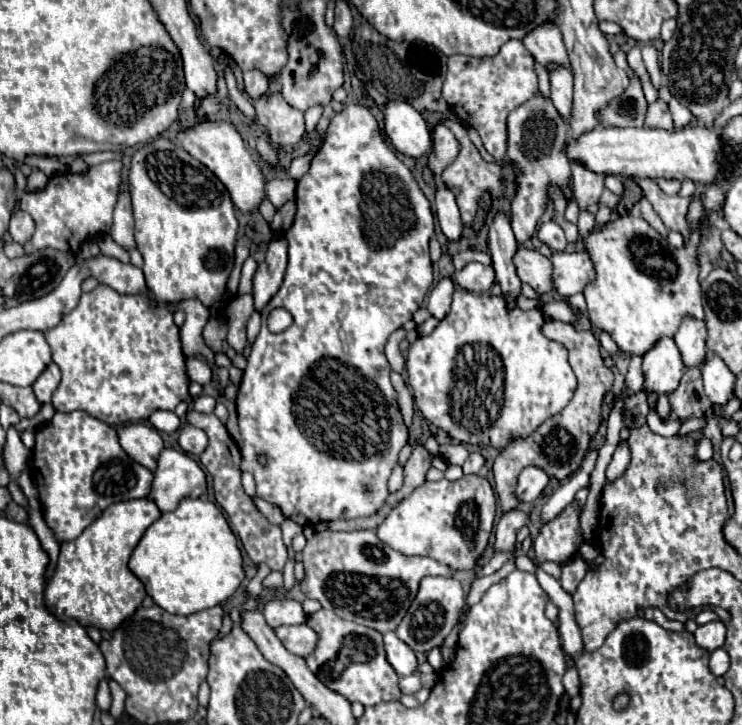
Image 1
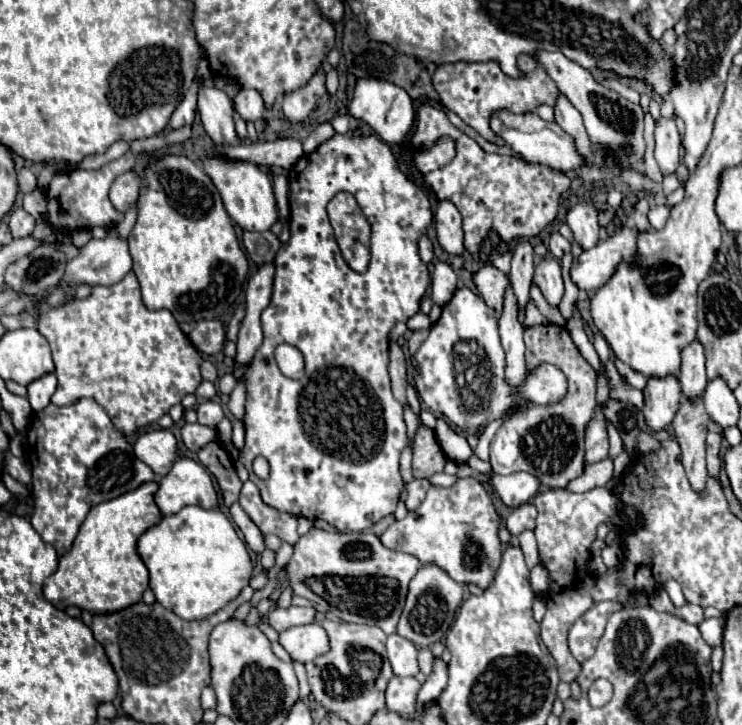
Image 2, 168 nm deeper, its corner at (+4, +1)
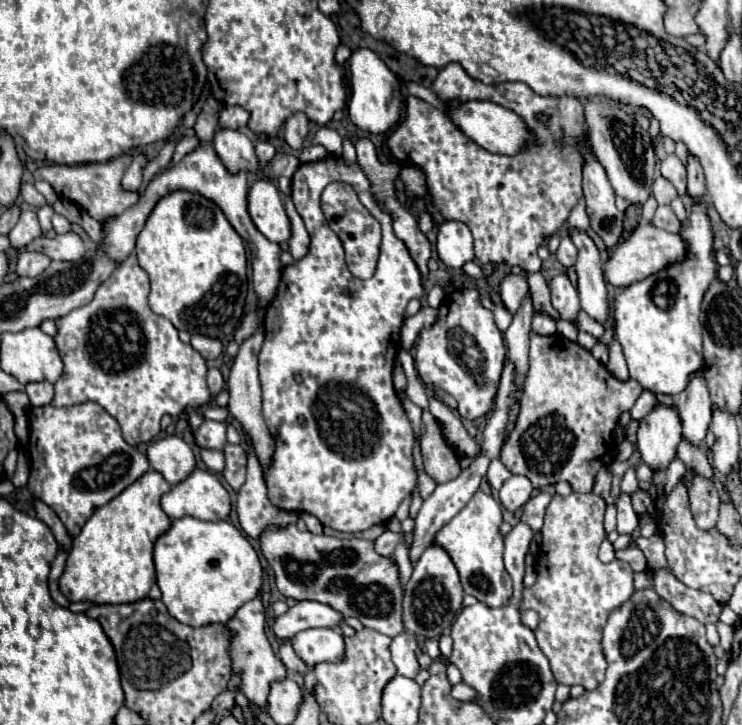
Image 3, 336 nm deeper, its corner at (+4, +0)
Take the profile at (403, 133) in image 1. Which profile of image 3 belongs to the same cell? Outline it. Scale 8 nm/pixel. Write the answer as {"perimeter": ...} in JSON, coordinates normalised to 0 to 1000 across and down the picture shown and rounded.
{"perimeter":[[[497,66],[478,69],[470,80],[470,94],[473,94],[473,132],[468,141],[468,152],[473,168],[500,185],[519,185],[527,174],[538,168],[540,160],[540,124],[535,105]]]}

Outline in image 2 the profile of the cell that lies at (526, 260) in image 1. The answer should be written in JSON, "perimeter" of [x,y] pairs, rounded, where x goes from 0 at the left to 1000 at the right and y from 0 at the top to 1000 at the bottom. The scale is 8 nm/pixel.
{"perimeter":[[[735,354],[721,366],[718,393],[724,393],[737,412],[740,421],[751,423],[759,410],[759,385],[756,385],[756,366],[745,354]]]}

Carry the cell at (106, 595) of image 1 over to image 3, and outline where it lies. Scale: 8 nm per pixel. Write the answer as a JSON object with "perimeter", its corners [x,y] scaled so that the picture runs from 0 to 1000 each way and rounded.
{"perimeter":[[[201,648],[190,659],[185,659],[166,681],[155,684],[144,698],[136,698],[128,703],[128,709],[115,720],[106,739],[101,739],[98,753],[90,767],[90,781],[85,794],[80,797],[82,817],[96,830],[128,830],[128,833],[166,833],[166,830],[185,830],[193,828],[201,819],[201,811],[209,806],[209,778],[206,778],[206,753],[209,745],[222,737],[230,726],[230,714],[217,703],[217,684],[228,679],[230,670],[222,665],[222,659]]]}

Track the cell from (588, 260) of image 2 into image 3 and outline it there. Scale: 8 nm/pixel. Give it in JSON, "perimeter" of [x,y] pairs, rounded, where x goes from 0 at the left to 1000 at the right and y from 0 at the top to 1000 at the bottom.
{"perimeter":[[[864,306],[856,314],[856,320],[848,326],[848,331],[837,334],[821,350],[821,359],[815,361],[813,375],[815,375],[815,383],[818,383],[821,392],[826,392],[826,394],[850,394],[853,389],[869,386],[872,381],[885,378],[904,364],[920,361],[926,356],[926,348],[929,348],[929,339],[926,339],[926,334],[920,331],[918,323],[904,323],[904,320],[883,314],[880,309]]]}

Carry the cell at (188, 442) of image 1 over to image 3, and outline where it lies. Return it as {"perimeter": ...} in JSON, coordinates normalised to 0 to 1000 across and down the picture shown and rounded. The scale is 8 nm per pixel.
{"perimeter":[[[276,579],[268,593],[263,596],[263,610],[271,618],[287,618],[287,621],[301,621],[303,615],[303,599],[306,599],[306,585],[303,582],[290,582],[290,579]]]}

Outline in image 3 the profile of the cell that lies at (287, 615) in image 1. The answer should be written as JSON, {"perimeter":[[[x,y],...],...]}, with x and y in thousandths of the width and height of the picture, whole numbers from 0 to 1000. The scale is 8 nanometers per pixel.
{"perimeter":[[[408,828],[408,830],[400,830],[395,839],[389,839],[387,847],[381,847],[371,855],[368,872],[379,883],[392,883],[406,869],[454,866],[460,858],[465,858],[465,852],[451,839],[433,833],[433,830]]]}

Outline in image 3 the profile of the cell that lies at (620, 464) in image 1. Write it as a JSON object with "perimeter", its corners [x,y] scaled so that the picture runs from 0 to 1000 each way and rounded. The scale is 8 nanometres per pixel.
{"perimeter":[[[770,679],[767,684],[745,684],[729,728],[732,750],[726,778],[721,778],[724,803],[708,811],[702,822],[702,841],[716,839],[726,847],[721,880],[729,899],[743,913],[748,941],[764,946],[783,943],[788,952],[802,952],[815,938],[818,910],[810,894],[813,863],[821,847],[856,817],[850,781],[845,775],[829,772],[813,778],[805,770],[807,750],[815,745],[815,701],[815,690],[802,681]]]}

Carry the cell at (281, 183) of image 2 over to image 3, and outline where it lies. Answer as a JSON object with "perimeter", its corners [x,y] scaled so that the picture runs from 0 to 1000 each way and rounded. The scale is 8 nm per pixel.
{"perimeter":[[[381,270],[381,276],[384,276],[387,295],[389,295],[389,301],[392,301],[392,309],[395,309],[395,326],[392,326],[392,331],[389,331],[389,345],[392,345],[392,350],[395,350],[398,359],[406,359],[406,356],[414,353],[414,348],[416,348],[416,334],[419,334],[419,328],[416,328],[416,320],[411,317],[411,309],[408,309],[406,298],[400,295],[392,273],[389,273],[389,270]]]}

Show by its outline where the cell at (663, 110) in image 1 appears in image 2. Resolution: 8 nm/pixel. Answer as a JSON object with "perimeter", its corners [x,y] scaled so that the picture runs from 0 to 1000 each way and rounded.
{"perimeter":[[[888,161],[883,167],[883,219],[894,239],[910,239],[915,230],[915,178],[907,164]]]}

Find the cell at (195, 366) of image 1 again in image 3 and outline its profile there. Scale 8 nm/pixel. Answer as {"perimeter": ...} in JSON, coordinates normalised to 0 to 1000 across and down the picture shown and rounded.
{"perimeter":[[[282,508],[282,516],[279,516],[279,530],[282,530],[282,538],[284,543],[295,543],[301,538],[301,519],[292,508]]]}

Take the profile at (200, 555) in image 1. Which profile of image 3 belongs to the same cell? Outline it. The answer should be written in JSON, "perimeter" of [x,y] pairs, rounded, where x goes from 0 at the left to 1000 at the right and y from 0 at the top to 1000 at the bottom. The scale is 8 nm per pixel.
{"perimeter":[[[257,712],[236,717],[230,728],[209,748],[209,783],[212,806],[220,817],[220,833],[225,836],[228,847],[260,866],[290,858],[303,861],[330,830],[346,825],[354,808],[354,783],[349,767],[336,750],[333,739],[325,737],[325,731],[319,731],[311,720],[274,720]]]}

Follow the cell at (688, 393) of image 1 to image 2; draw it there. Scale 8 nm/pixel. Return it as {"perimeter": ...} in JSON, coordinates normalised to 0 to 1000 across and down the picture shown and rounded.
{"perimeter":[[[918,550],[912,572],[904,583],[912,611],[918,617],[918,639],[937,677],[947,677],[953,647],[950,647],[950,600],[956,572],[947,564],[945,550]]]}

